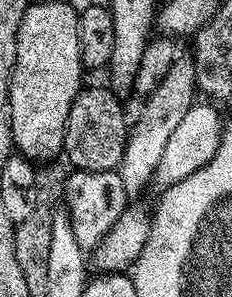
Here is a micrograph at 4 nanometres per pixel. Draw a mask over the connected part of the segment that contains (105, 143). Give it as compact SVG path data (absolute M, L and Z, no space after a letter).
M109 86L90 87L78 92L64 133L64 155L70 158L70 167L80 171L112 171L121 164L126 148L128 119L122 112L123 100Z

